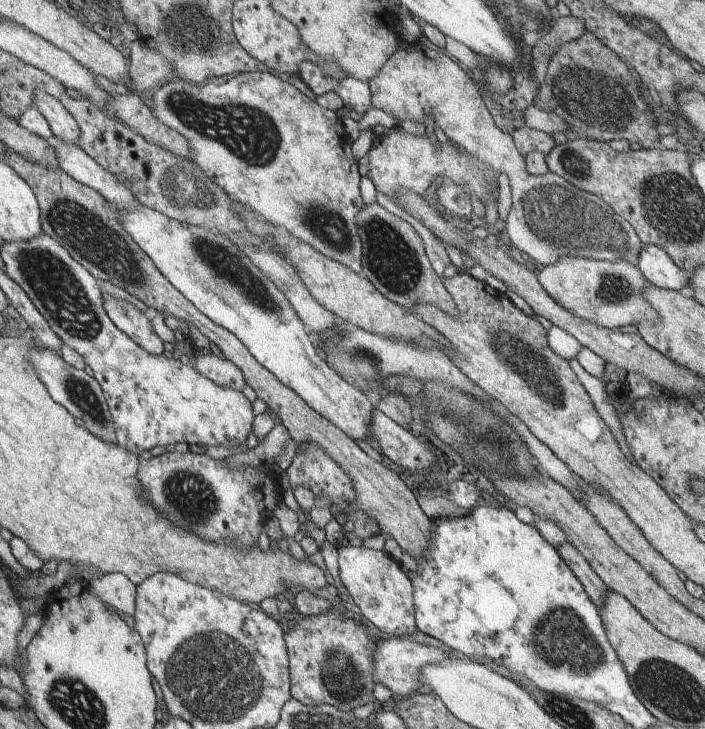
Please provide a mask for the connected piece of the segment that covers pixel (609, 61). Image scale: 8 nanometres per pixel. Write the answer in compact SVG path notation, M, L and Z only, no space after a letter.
M585 30L582 33L582 36L578 40L570 41L564 43L560 46L557 51L551 56L551 59L548 63L547 75L544 81L538 87L537 95L535 96L535 104L538 108L546 110L548 112L552 111L554 114L557 114L564 122L567 124L567 129L565 130L565 135L568 141L573 141L574 139L594 139L595 141L604 141L608 143L612 139L626 139L629 143L638 142L642 149L654 149L660 134L658 133L656 117L652 113L652 108L649 104L644 103L644 97L642 96L642 90L640 86L636 83L636 79L632 76L630 68L620 60L617 54L612 51L609 47L606 47L599 39L594 37L594 35L589 31Z

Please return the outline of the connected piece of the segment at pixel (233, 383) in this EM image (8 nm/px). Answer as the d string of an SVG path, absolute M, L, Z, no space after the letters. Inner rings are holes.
M197 350L192 355L196 358L195 368L205 377L208 377L208 380L213 380L217 385L236 389L242 393L247 383L246 377L240 368L232 364L232 361L220 358L220 354L215 352L206 357Z

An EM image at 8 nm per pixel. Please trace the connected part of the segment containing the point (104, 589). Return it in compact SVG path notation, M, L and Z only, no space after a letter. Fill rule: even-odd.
M106 573L103 578L90 581L90 588L97 597L122 614L135 614L138 586L124 573Z

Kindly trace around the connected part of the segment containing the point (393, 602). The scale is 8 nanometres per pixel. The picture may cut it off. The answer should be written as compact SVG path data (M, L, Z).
M342 546L338 550L339 576L350 594L350 603L379 631L392 637L408 637L418 630L412 584L400 564L384 550Z

